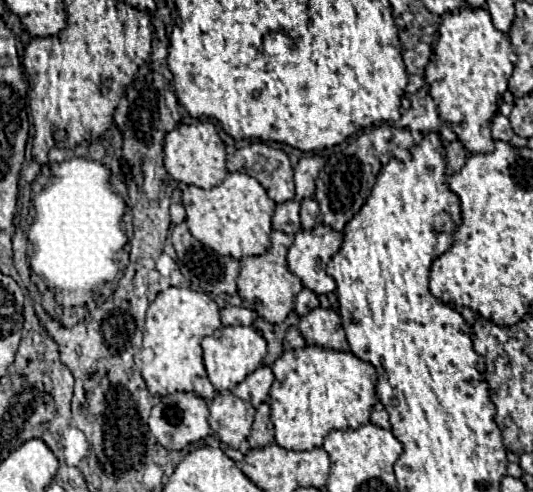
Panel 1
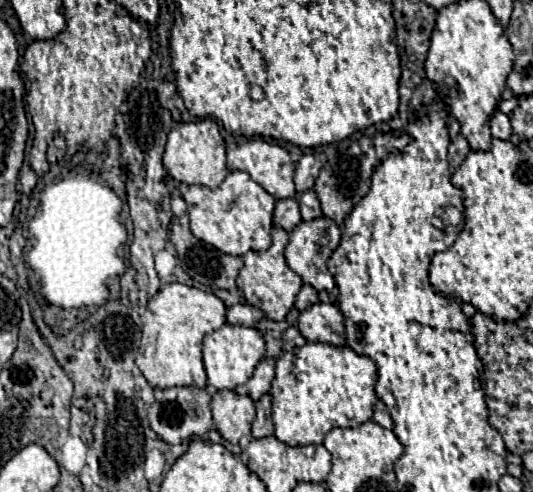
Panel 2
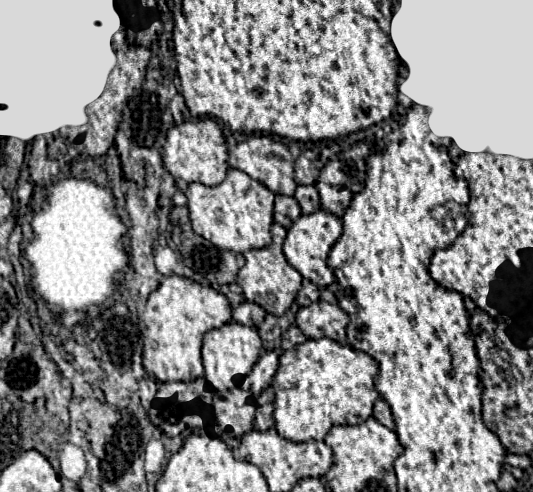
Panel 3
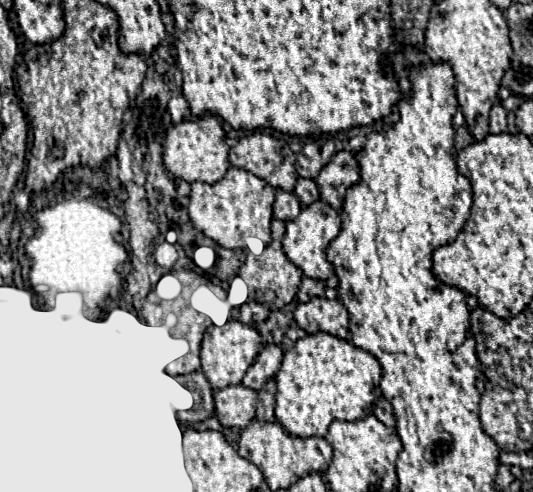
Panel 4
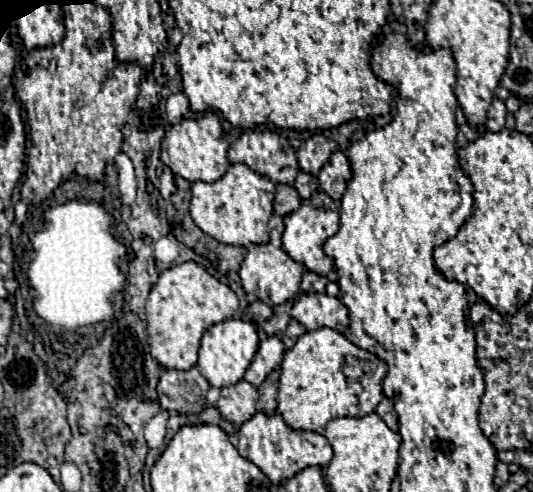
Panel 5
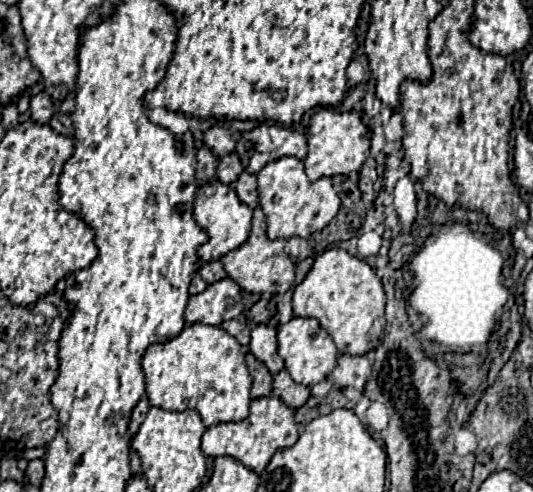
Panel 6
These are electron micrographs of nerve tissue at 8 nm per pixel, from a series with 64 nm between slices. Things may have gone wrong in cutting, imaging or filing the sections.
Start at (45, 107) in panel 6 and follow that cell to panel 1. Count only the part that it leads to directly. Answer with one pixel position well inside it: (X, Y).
(502, 131)

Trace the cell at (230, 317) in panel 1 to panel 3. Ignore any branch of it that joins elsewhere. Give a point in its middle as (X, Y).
(248, 314)

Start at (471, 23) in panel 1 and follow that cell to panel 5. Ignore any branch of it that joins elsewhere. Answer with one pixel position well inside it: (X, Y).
(466, 19)

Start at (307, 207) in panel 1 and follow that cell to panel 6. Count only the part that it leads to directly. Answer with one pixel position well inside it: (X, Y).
(228, 168)

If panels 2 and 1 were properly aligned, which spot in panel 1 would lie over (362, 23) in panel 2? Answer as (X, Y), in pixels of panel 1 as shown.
(362, 23)

